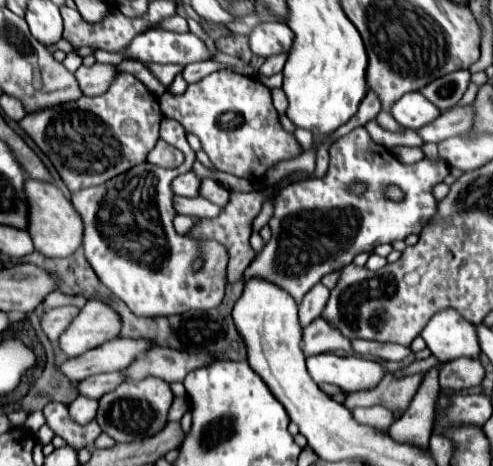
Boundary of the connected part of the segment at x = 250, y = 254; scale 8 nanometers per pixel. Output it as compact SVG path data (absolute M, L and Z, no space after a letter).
M264 190L264 192L232 192L232 198L230 198L230 202L226 204L226 208L224 208L224 212L218 216L218 218L214 218L214 220L210 220L210 218L204 218L194 230L190 230L190 236L194 236L194 238L198 238L198 240L208 240L208 238L212 238L212 240L218 240L220 244L224 244L226 248L228 248L228 254L230 254L230 262L228 262L228 282L236 282L236 280L240 280L242 278L242 274L244 274L244 270L248 268L248 264L254 260L254 256L256 256L256 252L252 250L252 246L250 246L250 242L248 242L248 238L250 238L250 234L252 234L252 230L250 230L250 226L252 226L252 220L260 214L260 210L262 210L262 204L266 202L270 198L270 192L268 190Z

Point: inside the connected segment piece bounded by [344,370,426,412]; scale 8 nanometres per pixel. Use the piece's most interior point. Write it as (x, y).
(395, 392)

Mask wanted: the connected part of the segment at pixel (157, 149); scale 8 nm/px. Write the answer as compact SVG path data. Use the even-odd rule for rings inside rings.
M162 138L156 142L152 152L148 154L148 162L156 164L156 166L164 166L164 168L176 168L182 164L182 160L184 160L182 152L174 146L166 144Z

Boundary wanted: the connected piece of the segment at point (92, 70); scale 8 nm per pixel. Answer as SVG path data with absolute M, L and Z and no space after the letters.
M94 64L94 66L80 66L74 72L78 86L82 90L82 94L86 96L98 96L102 92L106 92L106 88L110 86L110 82L116 76L116 68L108 66L108 64Z

